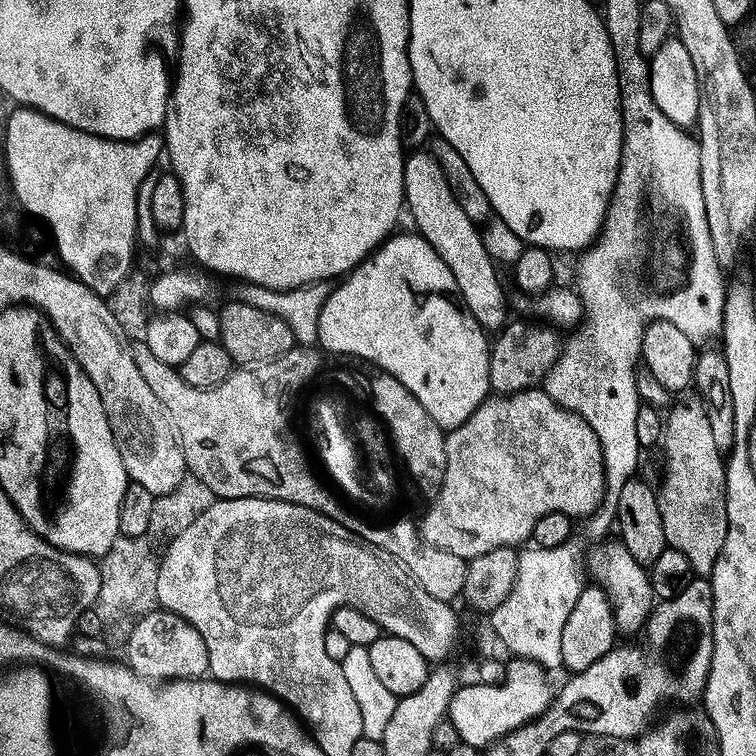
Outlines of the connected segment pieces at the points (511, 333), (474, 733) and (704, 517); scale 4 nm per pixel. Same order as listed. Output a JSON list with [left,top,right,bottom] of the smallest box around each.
[[490,319,562,394],[446,658,554,750],[658,400,728,577]]

